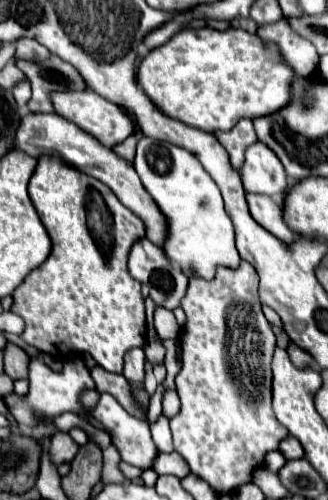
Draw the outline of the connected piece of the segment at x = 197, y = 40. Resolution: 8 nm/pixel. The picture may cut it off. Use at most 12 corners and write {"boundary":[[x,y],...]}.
{"boundary":[[185,28],[141,60],[165,116],[215,134],[291,100],[273,44]]}

